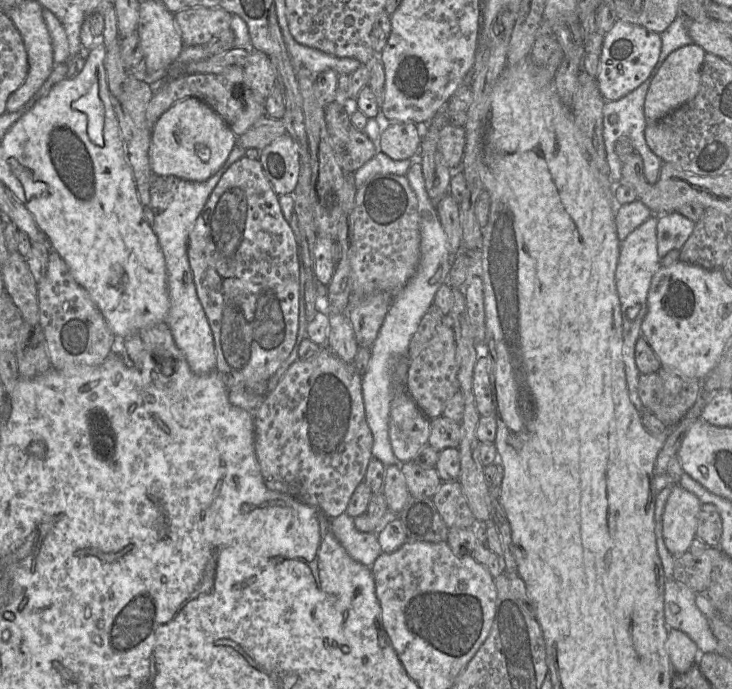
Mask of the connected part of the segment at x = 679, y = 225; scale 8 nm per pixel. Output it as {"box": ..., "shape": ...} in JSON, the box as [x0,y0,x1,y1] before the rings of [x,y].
{"box":[657,212,695,258],"shape":[[[678,212],[658,217],[657,252],[660,258],[672,250],[680,250],[692,234],[695,223]]]}

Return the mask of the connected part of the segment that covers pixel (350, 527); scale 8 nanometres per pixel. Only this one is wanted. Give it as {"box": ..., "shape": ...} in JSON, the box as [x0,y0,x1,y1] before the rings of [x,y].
{"box":[330,513,383,567],"shape":[[[346,513],[331,519],[330,528],[347,554],[365,567],[371,567],[383,553],[377,533],[359,532],[353,518]]]}

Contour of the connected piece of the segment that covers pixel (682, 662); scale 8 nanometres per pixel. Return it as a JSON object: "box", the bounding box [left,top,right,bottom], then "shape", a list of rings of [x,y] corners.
{"box":[665,629,700,673],"shape":[[[669,629],[665,646],[674,673],[685,673],[696,665],[700,651],[683,631]]]}

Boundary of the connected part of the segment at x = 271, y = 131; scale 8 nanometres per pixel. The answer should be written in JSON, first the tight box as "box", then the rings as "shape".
{"box":[236,116,286,151],"shape":[[[264,116],[248,131],[237,137],[236,145],[244,149],[255,148],[261,151],[286,133],[286,127],[282,120]]]}

